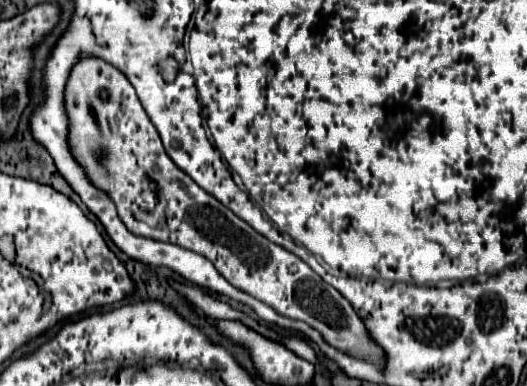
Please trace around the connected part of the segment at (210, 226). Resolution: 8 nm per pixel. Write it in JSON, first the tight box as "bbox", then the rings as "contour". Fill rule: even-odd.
{"bbox":[63,59,387,367],"contour":[[[79,59],[75,63],[75,67],[71,69],[71,75],[67,77],[63,97],[65,97],[65,111],[69,117],[67,143],[71,145],[73,159],[77,159],[77,163],[83,167],[87,179],[91,179],[91,183],[95,183],[97,187],[101,187],[103,193],[109,195],[109,199],[117,207],[119,219],[123,221],[125,227],[129,227],[129,231],[133,235],[173,243],[173,245],[179,245],[183,249],[189,249],[193,253],[207,257],[215,265],[215,269],[235,289],[249,293],[251,297],[259,299],[261,303],[267,303],[271,309],[275,309],[283,317],[309,323],[323,335],[325,343],[329,343],[331,347],[335,347],[355,359],[367,359],[367,363],[375,363],[379,367],[387,365],[385,351],[371,339],[363,319],[359,319],[357,311],[351,307],[351,303],[339,291],[335,291],[335,287],[327,285],[297,255],[293,255],[291,251],[287,251],[287,249],[271,243],[263,235],[259,235],[251,225],[247,225],[243,219],[239,219],[235,213],[231,213],[213,195],[203,191],[187,173],[179,171],[179,167],[175,163],[171,163],[149,115],[143,111],[143,105],[139,103],[139,97],[135,95],[133,85],[117,67],[111,67],[111,63],[103,63],[103,59]],[[93,147],[103,147],[105,155],[109,155],[109,157],[105,157],[107,161],[95,161],[91,155]],[[155,165],[159,167],[159,173],[153,171]],[[161,205],[165,209],[163,209],[163,217],[159,219],[157,211],[161,213],[161,209],[159,209]]]}

